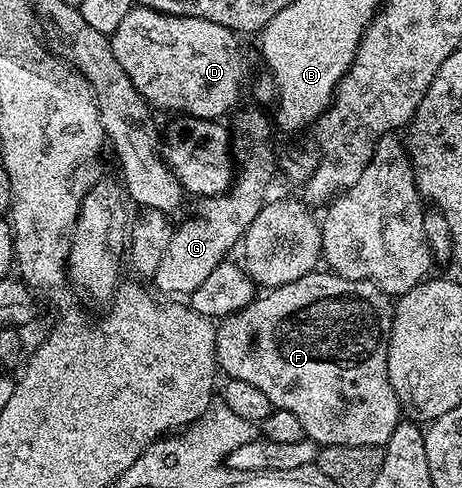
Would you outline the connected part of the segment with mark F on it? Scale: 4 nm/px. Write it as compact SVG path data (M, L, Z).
M317 269L298 281L290 281L280 287L265 290L263 294L261 299L253 298L241 311L229 315L216 327L217 368L223 374L225 371L225 376L228 379L250 381L250 385L262 389L262 393L266 393L266 397L270 397L273 408L281 407L294 413L294 417L298 417L298 421L302 421L305 436L325 447L330 445L383 447L384 444L388 443L390 433L394 433L394 429L402 422L402 408L390 385L390 377L388 376L388 336L386 332L392 326L393 300L373 283L367 283L364 279L347 279L341 275L333 275L324 269Z

